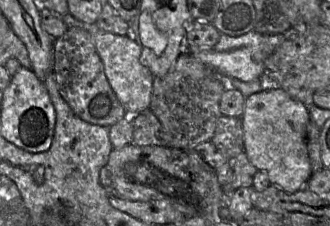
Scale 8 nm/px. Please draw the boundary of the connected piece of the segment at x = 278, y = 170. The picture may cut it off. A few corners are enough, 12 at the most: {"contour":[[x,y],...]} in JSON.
{"contour":[[283,89],[245,99],[244,153],[293,193],[313,175],[308,107]]}

